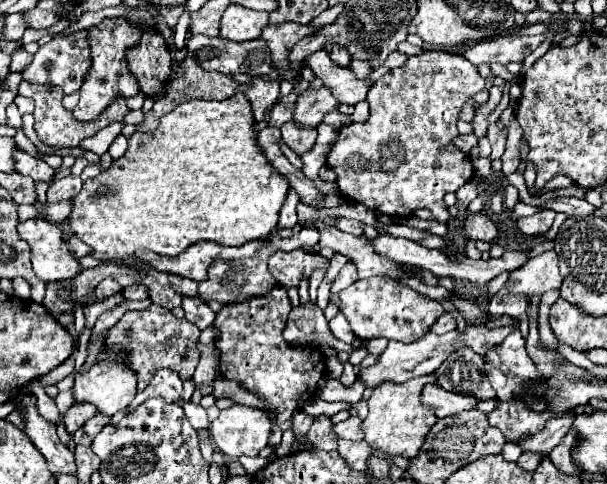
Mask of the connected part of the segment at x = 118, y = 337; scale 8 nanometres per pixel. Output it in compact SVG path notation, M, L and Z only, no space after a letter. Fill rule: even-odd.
M151 305L145 311L127 311L109 331L105 337L105 345L111 347L119 343L125 351L125 363L127 367L137 375L137 391L143 391L153 375L167 367L179 373L181 381L189 381L195 373L195 367L201 359L201 353L197 349L201 331L193 327L185 319L177 319L169 309L161 305Z

